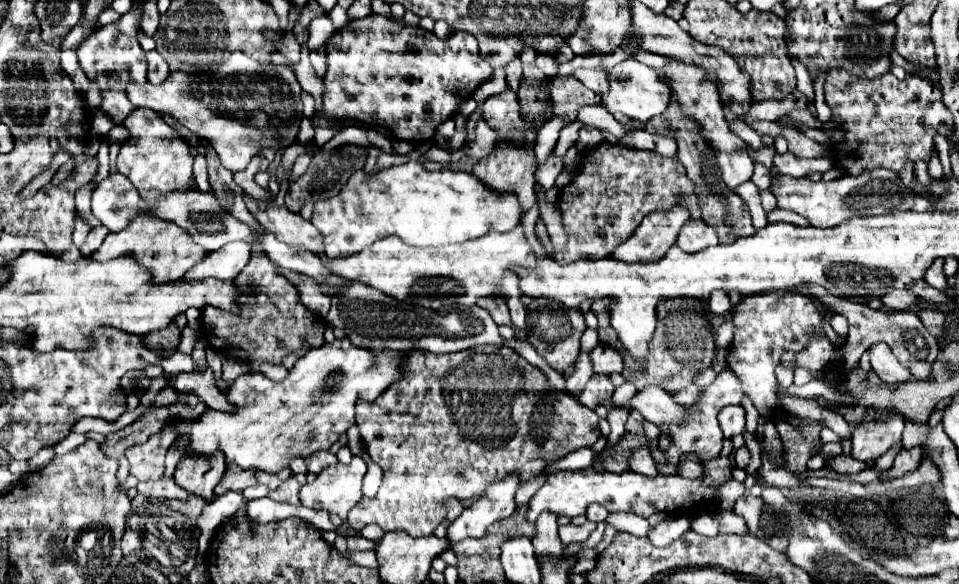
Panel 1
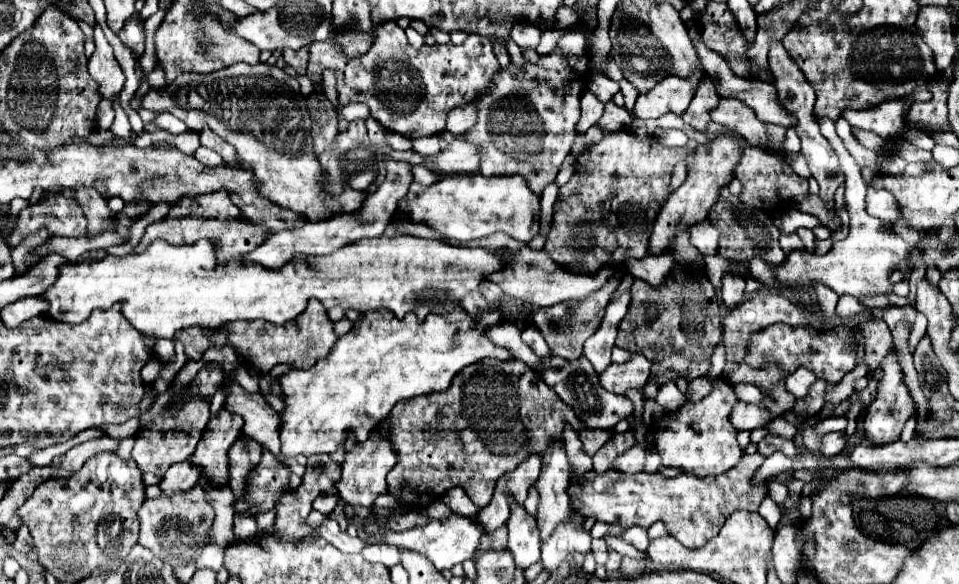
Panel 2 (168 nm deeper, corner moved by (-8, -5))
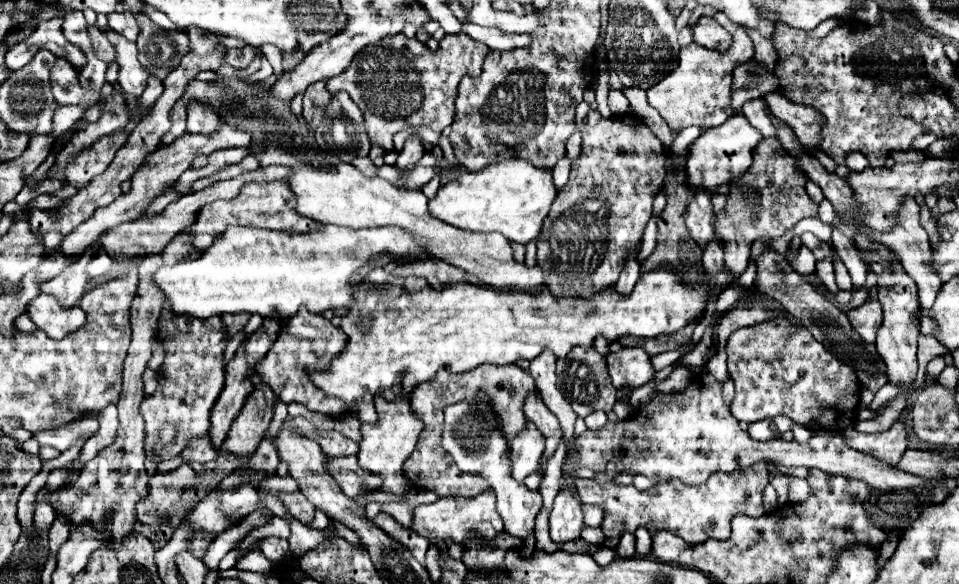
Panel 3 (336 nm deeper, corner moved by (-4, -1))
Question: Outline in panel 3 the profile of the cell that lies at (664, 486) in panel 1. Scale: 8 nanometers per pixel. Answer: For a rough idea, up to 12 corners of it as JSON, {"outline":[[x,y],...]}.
{"outline":[[766,462],[700,486],[576,480],[606,512],[608,538],[668,530],[690,544],[730,538],[764,514]]}

